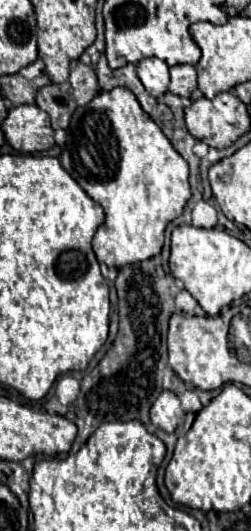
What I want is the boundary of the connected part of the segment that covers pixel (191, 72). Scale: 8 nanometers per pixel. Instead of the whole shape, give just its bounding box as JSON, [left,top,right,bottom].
[169,64,197,96]

